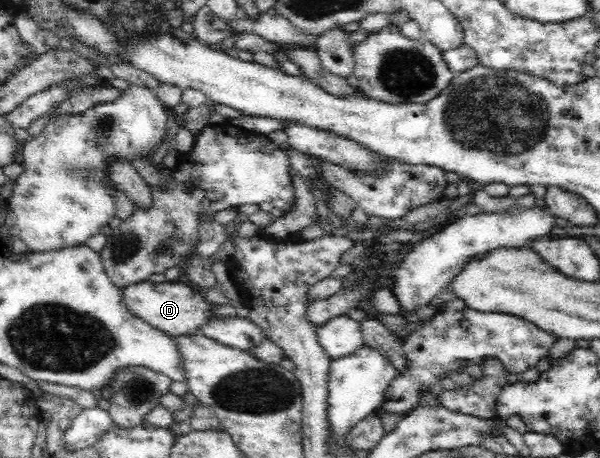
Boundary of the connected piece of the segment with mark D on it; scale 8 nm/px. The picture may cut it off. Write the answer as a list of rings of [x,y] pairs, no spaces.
[[[147,280],[121,287],[120,293],[129,312],[159,332],[163,331],[173,338],[200,333],[201,325],[217,317],[212,308],[213,303],[205,299],[202,291],[194,291],[180,281],[154,283]]]

